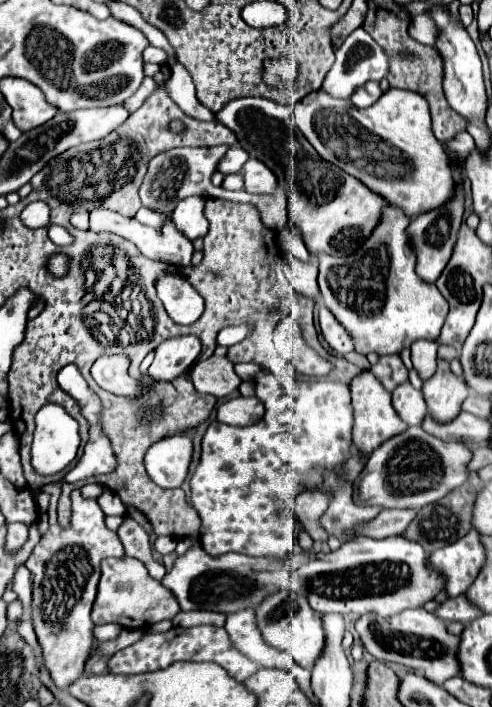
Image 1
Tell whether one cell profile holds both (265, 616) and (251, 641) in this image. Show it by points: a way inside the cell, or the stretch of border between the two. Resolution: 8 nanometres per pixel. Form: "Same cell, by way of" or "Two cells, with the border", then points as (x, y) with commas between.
Two cells, with the border (255, 609), (256, 624), (264, 642), (268, 646), (272, 646), (272, 648), (288, 651), (294, 661)

